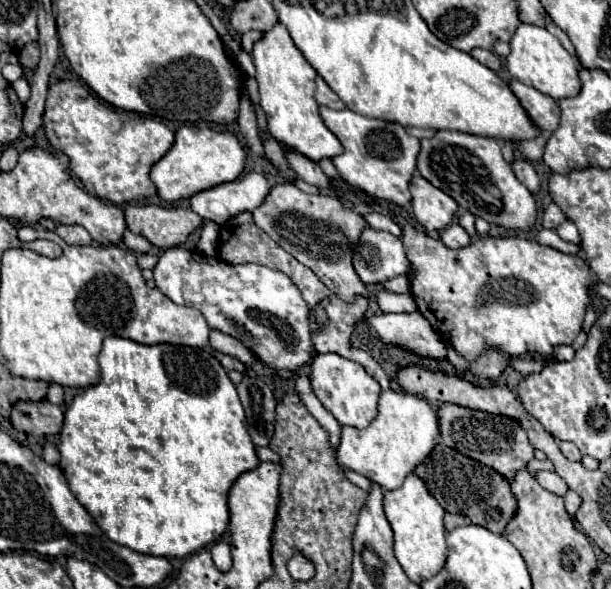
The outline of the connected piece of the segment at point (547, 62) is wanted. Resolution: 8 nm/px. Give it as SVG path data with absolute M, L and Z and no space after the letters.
M522 23L522 25L518 25L514 37L510 39L510 47L512 47L512 51L506 57L506 67L514 79L554 97L556 101L578 95L578 91L580 91L578 67L580 65L568 55L568 51L560 45L560 41L552 33L548 33L542 27Z

